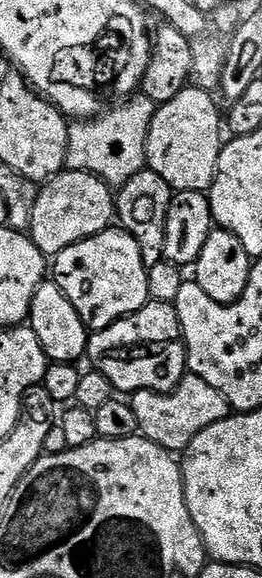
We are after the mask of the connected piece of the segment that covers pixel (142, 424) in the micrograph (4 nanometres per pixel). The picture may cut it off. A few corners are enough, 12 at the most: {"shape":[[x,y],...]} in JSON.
{"shape":[[185,374],[129,400],[142,438],[185,452],[230,418],[220,389]]}

